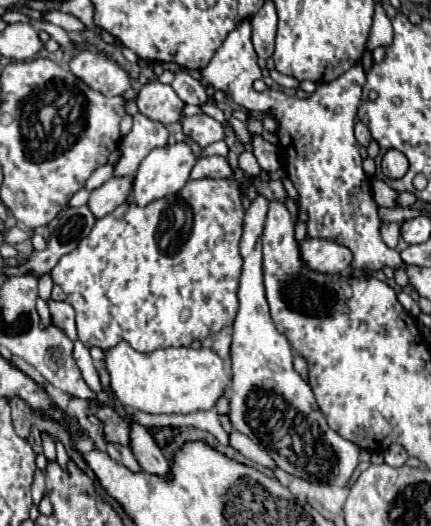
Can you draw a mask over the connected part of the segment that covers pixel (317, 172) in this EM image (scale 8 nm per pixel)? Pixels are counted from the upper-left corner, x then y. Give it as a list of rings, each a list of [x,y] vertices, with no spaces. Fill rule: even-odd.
[[[245,19],[229,33],[209,65],[201,69],[201,85],[231,93],[233,101],[247,111],[261,111],[277,121],[283,169],[293,181],[299,199],[297,209],[307,213],[307,237],[329,239],[345,245],[353,253],[353,271],[381,271],[383,267],[403,269],[401,255],[381,241],[379,205],[373,199],[369,177],[361,167],[359,143],[353,135],[357,107],[365,85],[363,65],[343,73],[331,83],[323,83],[309,99],[285,95],[283,91],[255,91],[253,81],[261,79],[257,53],[251,43],[251,23]]]

